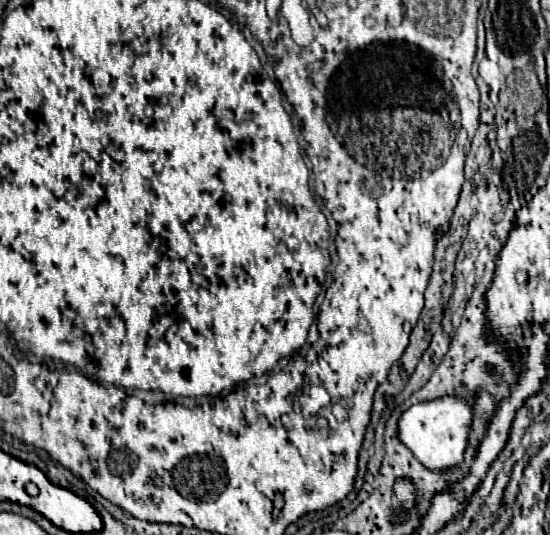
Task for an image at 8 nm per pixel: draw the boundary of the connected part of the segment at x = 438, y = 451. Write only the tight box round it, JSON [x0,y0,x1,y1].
[397,396,471,470]

